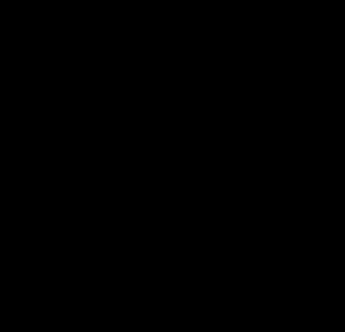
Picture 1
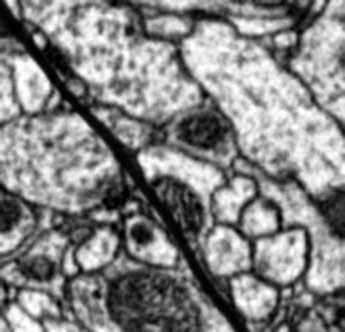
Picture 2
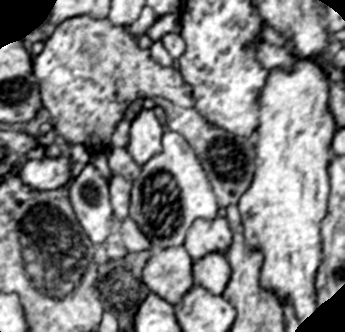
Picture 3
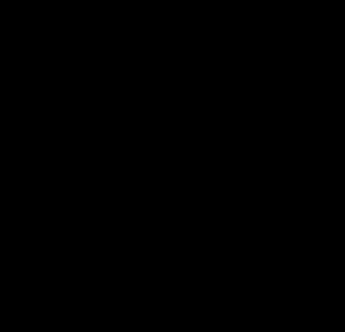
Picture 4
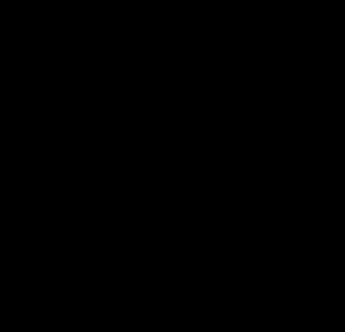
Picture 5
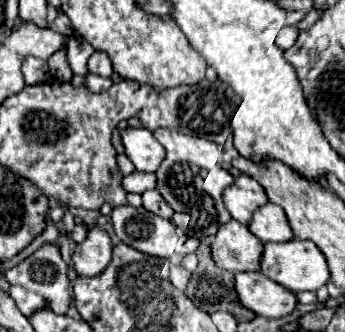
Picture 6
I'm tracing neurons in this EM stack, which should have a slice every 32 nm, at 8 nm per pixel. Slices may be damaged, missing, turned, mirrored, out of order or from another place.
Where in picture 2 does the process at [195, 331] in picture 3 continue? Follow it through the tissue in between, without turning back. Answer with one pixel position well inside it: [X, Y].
[281, 259]

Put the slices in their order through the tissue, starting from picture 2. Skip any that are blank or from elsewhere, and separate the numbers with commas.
2, 3, 6

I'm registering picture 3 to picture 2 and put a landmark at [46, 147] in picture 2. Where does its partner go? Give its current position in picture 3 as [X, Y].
[95, 64]

